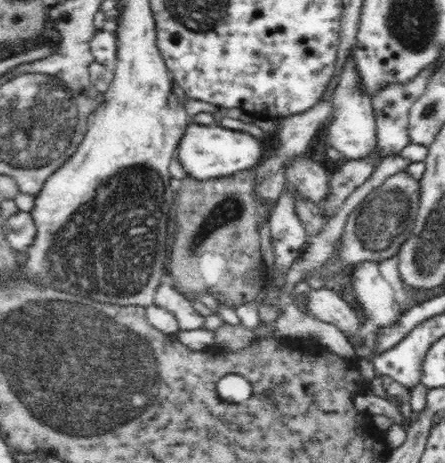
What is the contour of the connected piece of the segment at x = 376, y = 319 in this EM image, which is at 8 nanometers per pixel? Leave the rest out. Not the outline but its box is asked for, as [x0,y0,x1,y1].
[352,262,403,326]

